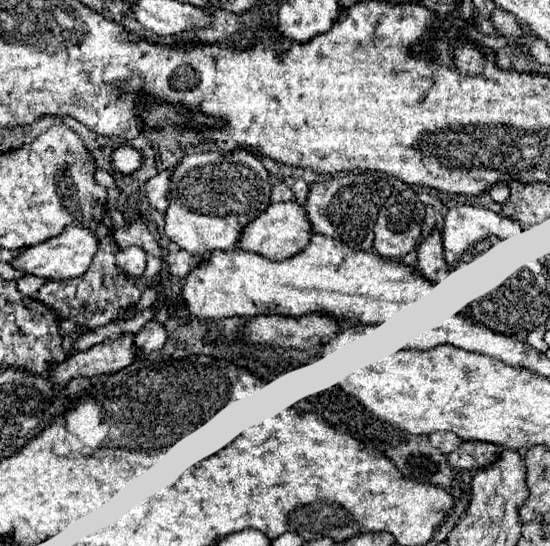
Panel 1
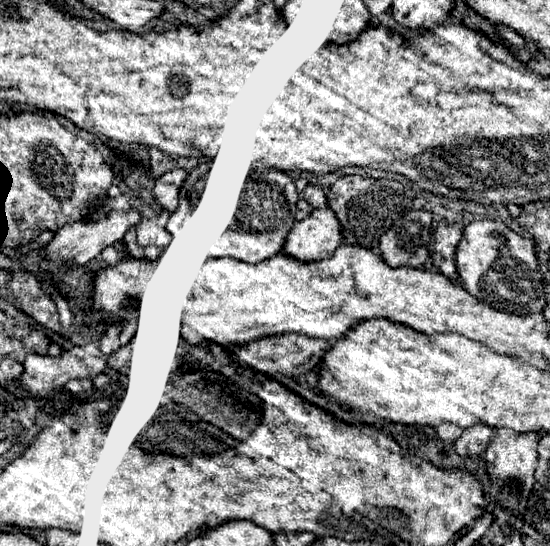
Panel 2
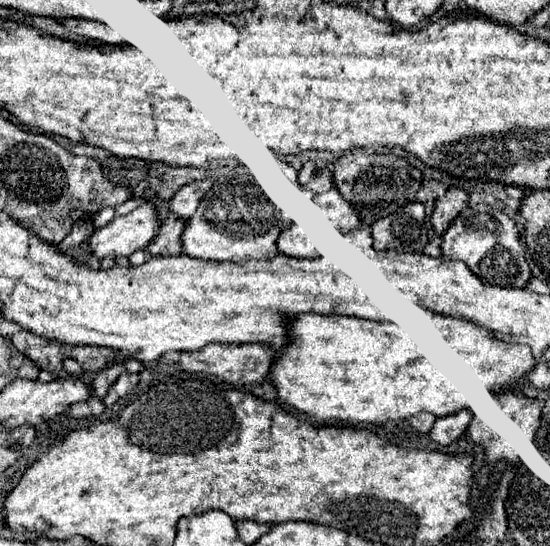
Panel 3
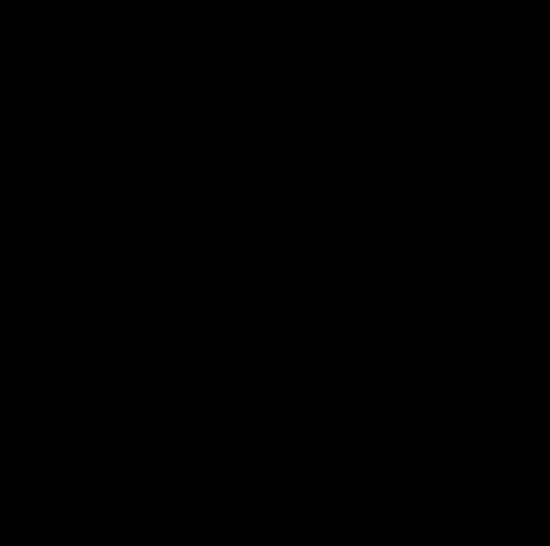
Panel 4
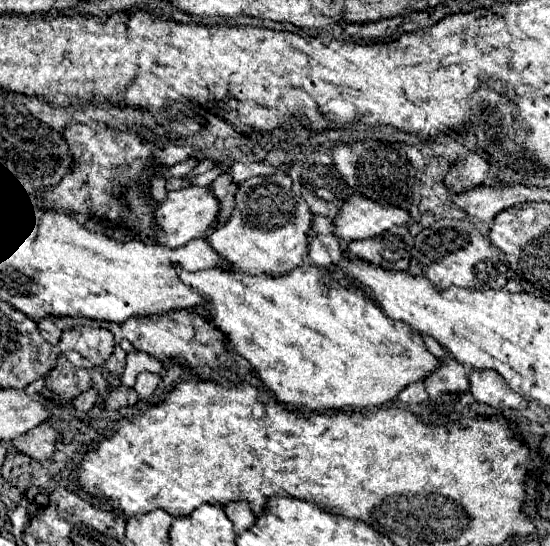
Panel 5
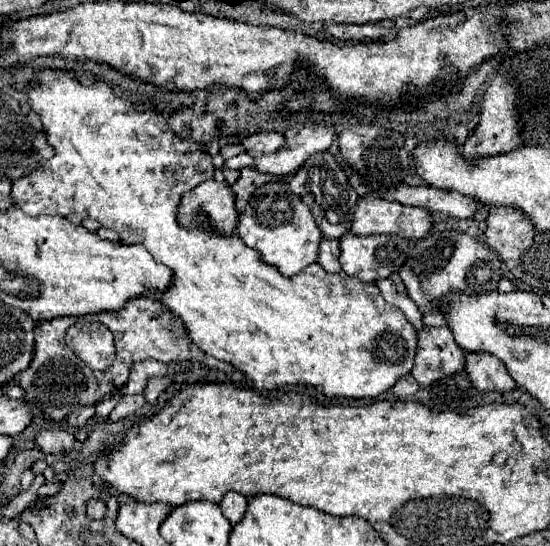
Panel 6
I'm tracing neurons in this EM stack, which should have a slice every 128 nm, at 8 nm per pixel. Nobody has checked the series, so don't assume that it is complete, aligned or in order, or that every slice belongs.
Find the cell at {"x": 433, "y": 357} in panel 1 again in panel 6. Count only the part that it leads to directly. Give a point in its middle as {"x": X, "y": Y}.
{"x": 116, "y": 163}

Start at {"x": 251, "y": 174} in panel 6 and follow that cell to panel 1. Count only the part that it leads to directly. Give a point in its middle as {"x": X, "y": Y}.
{"x": 137, "y": 235}

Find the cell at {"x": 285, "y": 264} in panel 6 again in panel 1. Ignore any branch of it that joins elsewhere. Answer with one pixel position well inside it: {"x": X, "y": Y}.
{"x": 213, "y": 195}

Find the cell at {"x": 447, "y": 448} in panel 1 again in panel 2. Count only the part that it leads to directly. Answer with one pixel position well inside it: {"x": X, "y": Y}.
{"x": 451, "y": 433}

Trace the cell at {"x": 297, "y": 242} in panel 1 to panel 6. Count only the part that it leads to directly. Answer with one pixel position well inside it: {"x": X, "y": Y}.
{"x": 374, "y": 216}

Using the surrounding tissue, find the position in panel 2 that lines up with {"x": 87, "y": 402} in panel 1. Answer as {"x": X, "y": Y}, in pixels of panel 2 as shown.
{"x": 79, "y": 403}

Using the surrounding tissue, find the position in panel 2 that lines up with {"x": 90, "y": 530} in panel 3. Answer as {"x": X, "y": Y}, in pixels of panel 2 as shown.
{"x": 107, "y": 523}

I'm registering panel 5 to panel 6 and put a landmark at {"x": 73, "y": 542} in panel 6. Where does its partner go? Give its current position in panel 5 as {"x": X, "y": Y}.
{"x": 73, "y": 542}

